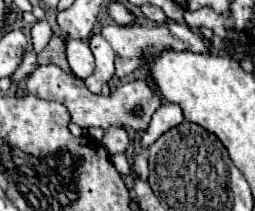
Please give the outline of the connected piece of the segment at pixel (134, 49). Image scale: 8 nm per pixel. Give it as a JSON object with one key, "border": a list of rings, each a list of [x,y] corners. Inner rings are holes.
{"border":[[[167,21],[167,23],[153,23],[153,25],[135,25],[135,27],[119,27],[119,25],[105,25],[101,29],[101,35],[109,41],[109,45],[115,51],[115,81],[125,79],[127,75],[131,75],[141,61],[149,59],[151,55],[163,51],[163,49],[187,49],[193,53],[209,53],[209,43],[195,31],[191,31],[185,23],[175,23],[175,21]]]}

